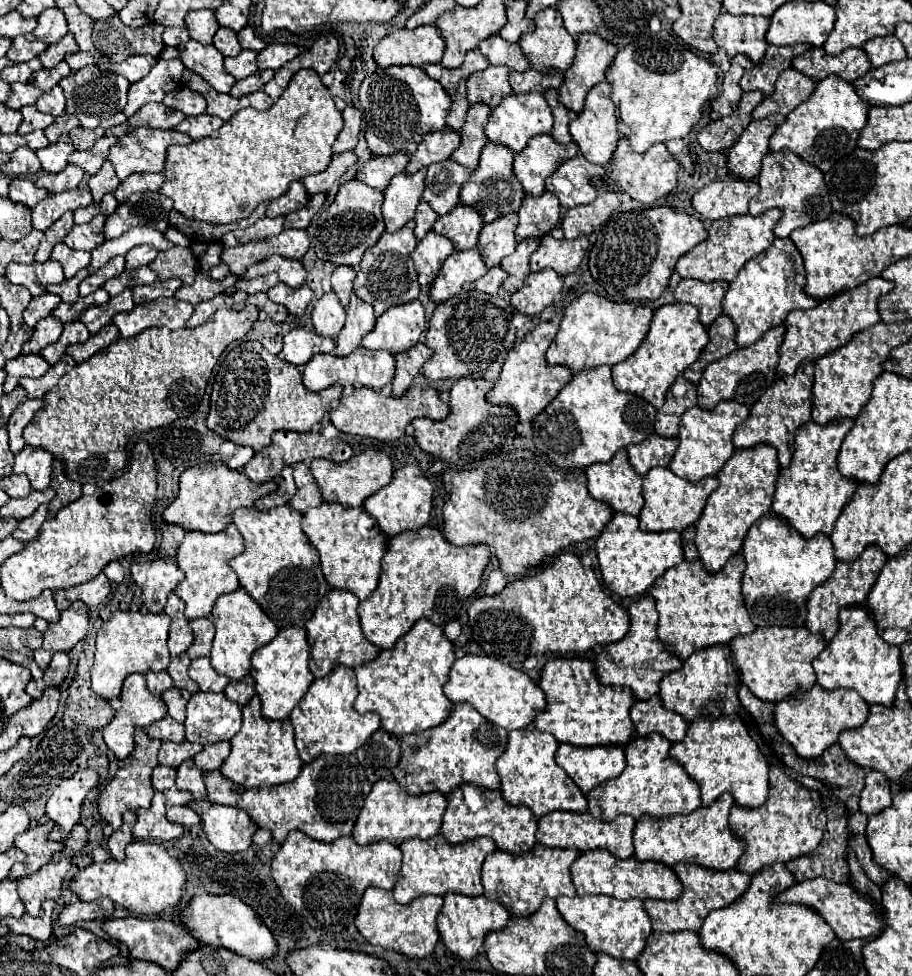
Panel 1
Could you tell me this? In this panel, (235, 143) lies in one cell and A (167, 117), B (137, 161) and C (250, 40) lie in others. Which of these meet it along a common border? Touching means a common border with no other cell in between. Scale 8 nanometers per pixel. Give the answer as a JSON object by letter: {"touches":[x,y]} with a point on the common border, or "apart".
{"A":"apart","B":{"touches":[167,149]},"C":"apart"}

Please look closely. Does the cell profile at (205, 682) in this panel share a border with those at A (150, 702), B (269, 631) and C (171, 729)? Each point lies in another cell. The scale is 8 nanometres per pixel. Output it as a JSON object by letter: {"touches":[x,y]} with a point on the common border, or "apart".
{"A":"apart","B":{"touches":[218,672]},"C":"apart"}

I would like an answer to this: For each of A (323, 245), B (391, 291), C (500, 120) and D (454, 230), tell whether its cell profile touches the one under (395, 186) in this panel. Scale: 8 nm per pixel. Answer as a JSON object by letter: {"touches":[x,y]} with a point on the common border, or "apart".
{"A":{"touches":[381,211]},"B":{"touches":[398,228]},"C":"apart","D":"apart"}

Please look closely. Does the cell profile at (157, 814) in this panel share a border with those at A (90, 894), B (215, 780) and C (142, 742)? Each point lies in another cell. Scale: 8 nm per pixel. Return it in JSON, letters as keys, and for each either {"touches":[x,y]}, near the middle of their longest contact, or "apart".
{"A":{"touches":[148,841]},"B":"apart","C":{"touches":[149,805]}}

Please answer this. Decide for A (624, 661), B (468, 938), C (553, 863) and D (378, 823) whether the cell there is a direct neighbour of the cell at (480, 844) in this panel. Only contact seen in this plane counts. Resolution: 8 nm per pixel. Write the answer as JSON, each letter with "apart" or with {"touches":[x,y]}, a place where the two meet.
{"A":"apart","B":{"touches":[462,894]},"C":{"touches":[481,869]},"D":{"touches":[419,838]}}

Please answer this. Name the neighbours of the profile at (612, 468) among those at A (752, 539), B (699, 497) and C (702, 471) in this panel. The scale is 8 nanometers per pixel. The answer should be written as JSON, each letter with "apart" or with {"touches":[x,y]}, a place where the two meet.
{"A":"apart","B":{"touches":[642,496]},"C":"apart"}

